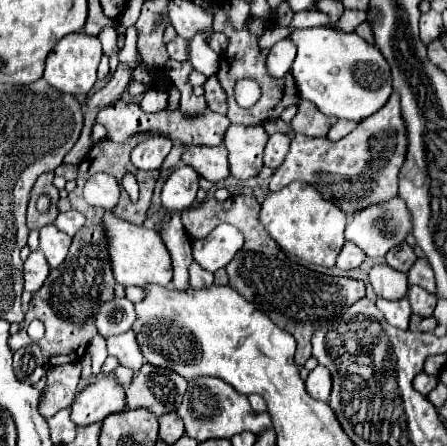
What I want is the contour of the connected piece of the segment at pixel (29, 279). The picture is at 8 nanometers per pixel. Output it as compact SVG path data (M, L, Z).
M33 251L27 261L25 261L25 269L23 269L23 279L25 279L25 289L35 293L43 281L49 275L49 263L45 261L45 255L41 251Z

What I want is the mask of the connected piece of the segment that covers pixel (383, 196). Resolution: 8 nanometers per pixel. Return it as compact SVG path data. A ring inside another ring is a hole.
M393 93L383 109L379 109L373 117L361 121L357 129L353 129L337 143L329 141L327 137L313 139L305 135L295 135L291 139L291 149L285 155L285 161L269 181L269 191L279 191L291 181L301 179L313 185L327 201L335 203L345 213L353 213L367 205L389 201L397 195L397 177L405 161L405 149L405 121L401 117L399 97L397 93ZM375 169L377 179L373 179Z

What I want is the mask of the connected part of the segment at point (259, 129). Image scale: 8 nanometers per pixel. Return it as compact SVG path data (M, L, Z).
M231 125L223 145L229 153L229 171L235 179L251 179L263 167L263 147L269 135L263 125Z

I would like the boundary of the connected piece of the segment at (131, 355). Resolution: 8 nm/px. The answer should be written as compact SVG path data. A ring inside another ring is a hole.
M133 331L115 335L115 337L107 337L107 351L109 351L109 355L117 357L123 367L129 367L135 373L139 373L139 369L143 365L143 355L139 351Z

